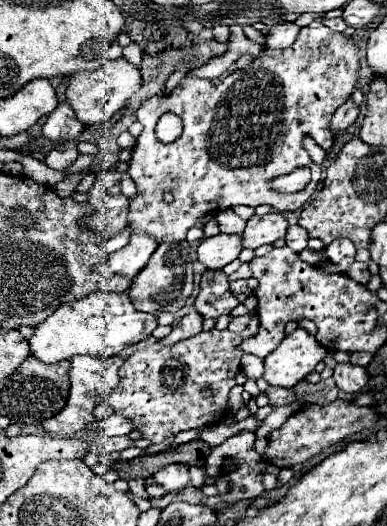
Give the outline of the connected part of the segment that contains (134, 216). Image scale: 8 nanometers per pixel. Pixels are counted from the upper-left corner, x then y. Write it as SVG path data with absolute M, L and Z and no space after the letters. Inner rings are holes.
M312 22L302 28L296 42L284 50L264 48L246 68L230 72L218 86L202 78L184 78L168 96L152 96L140 104L136 116L144 126L144 132L136 138L132 148L132 160L128 164L128 174L136 182L136 196L128 204L128 230L142 230L158 242L180 242L186 238L186 232L198 222L198 218L210 212L222 212L226 208L244 204L260 206L270 204L278 212L302 208L314 194L322 166L314 164L308 152L302 148L302 136L310 134L314 141L325 151L334 144L334 138L328 130L330 116L340 104L344 104L360 82L360 64L358 64L358 46L350 36L332 32L320 22ZM158 112L174 112L184 122L184 132L172 144L162 144L156 134L148 136L150 128L156 128ZM308 166L312 170L312 182L292 194L272 192L266 182L274 176L288 174L294 168ZM164 192L174 192L174 202L164 202Z

